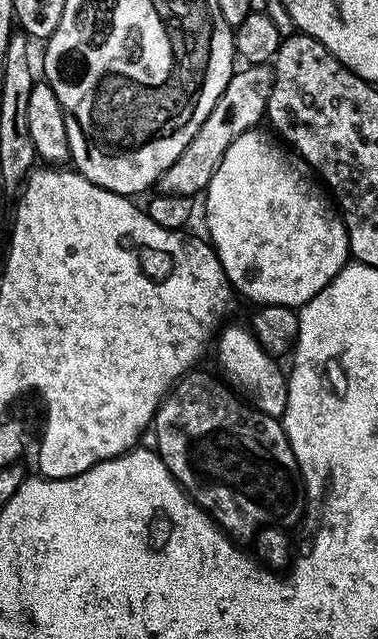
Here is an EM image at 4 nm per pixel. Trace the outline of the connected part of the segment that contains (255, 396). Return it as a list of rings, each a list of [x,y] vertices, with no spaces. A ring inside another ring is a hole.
[[[235,323],[232,327],[226,327],[218,332],[213,343],[213,355],[215,351],[215,359],[223,370],[222,378],[240,399],[261,413],[282,420],[287,404],[287,375],[284,368],[283,371],[279,368],[280,360],[259,344],[259,338],[250,326],[242,327]]]

